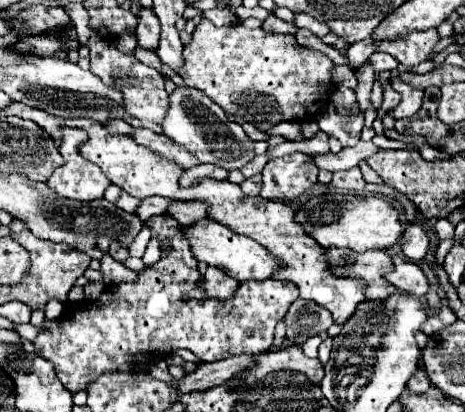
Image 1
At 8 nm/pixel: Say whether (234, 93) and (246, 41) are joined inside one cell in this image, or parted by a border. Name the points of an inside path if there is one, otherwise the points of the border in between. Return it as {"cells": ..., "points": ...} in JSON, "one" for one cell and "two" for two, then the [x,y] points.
{"cells":"one","points":[[251,71]]}

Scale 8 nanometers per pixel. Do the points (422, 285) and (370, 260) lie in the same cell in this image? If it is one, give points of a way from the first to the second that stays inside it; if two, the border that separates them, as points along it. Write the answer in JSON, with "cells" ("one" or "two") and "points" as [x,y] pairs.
{"cells":"two","points":[[391,253],[391,271],[389,273],[383,274],[383,276],[384,279],[386,279],[386,281],[389,281],[392,285],[394,285],[396,289]]}

